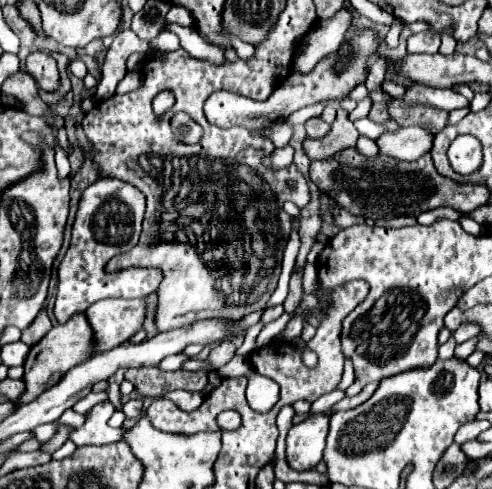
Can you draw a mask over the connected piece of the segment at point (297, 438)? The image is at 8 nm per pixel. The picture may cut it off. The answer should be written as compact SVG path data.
M332 412L312 414L302 424L290 428L286 436L286 460L290 468L304 472L320 462L326 444L330 416Z

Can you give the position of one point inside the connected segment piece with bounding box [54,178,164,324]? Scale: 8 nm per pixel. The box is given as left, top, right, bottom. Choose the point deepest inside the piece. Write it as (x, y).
(109, 220)

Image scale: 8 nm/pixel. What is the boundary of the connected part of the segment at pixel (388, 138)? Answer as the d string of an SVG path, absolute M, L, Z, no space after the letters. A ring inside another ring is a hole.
M410 126L400 128L394 134L382 134L376 144L380 154L388 154L398 160L418 160L424 152L432 150L432 136L420 128Z

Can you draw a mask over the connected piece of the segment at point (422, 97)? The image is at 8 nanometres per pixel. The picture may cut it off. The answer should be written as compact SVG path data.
M410 82L406 86L406 94L402 96L402 100L410 104L428 104L432 108L442 108L446 112L468 106L468 100L452 88L434 88L418 82Z

